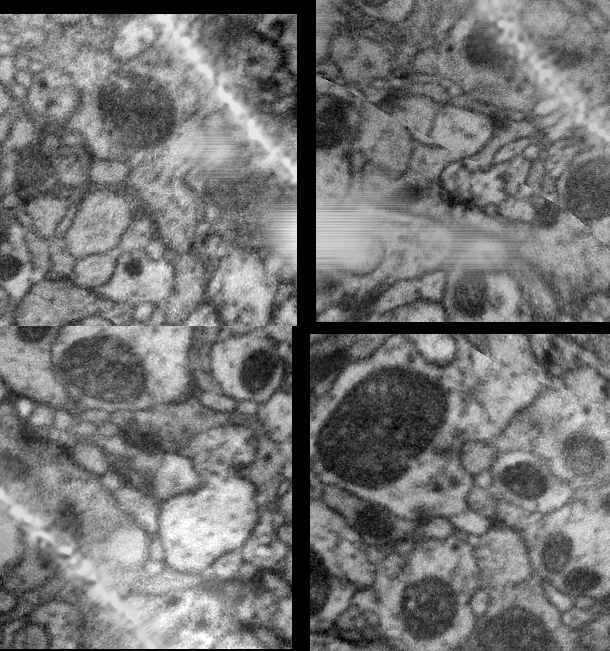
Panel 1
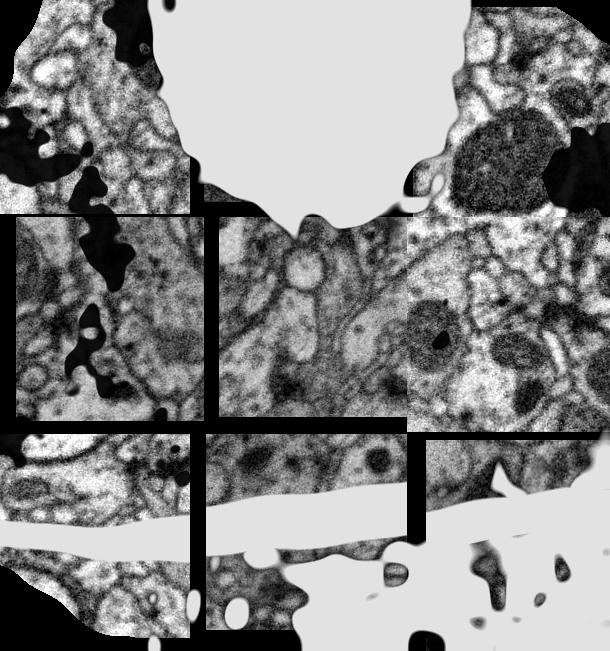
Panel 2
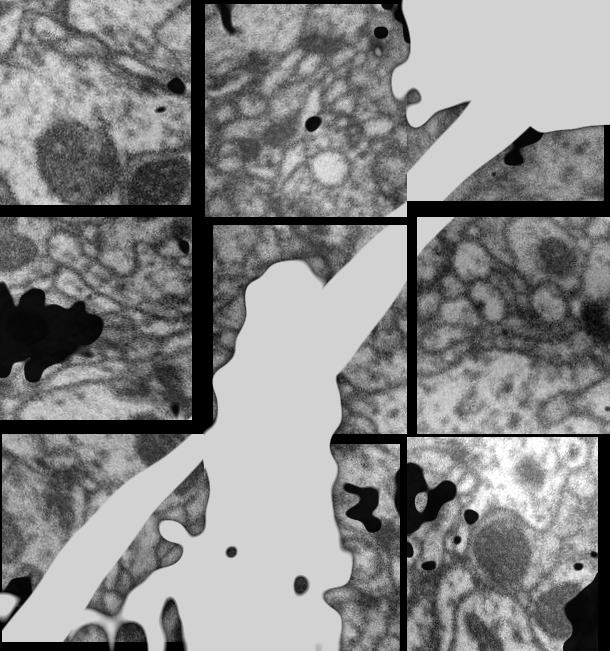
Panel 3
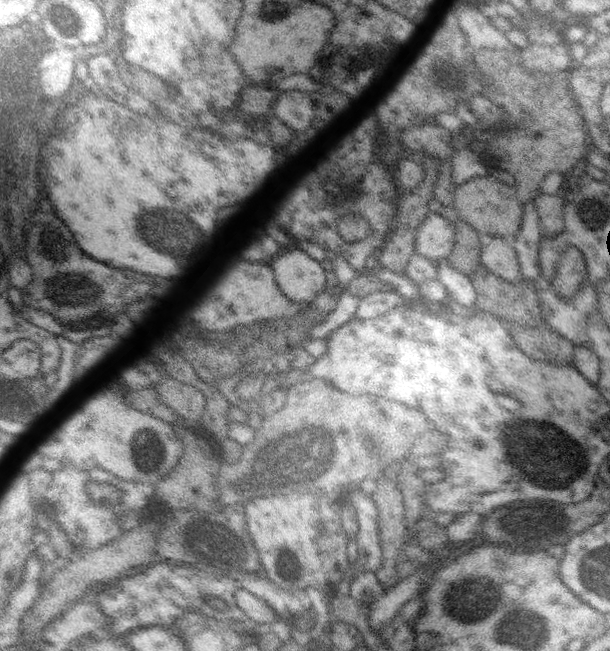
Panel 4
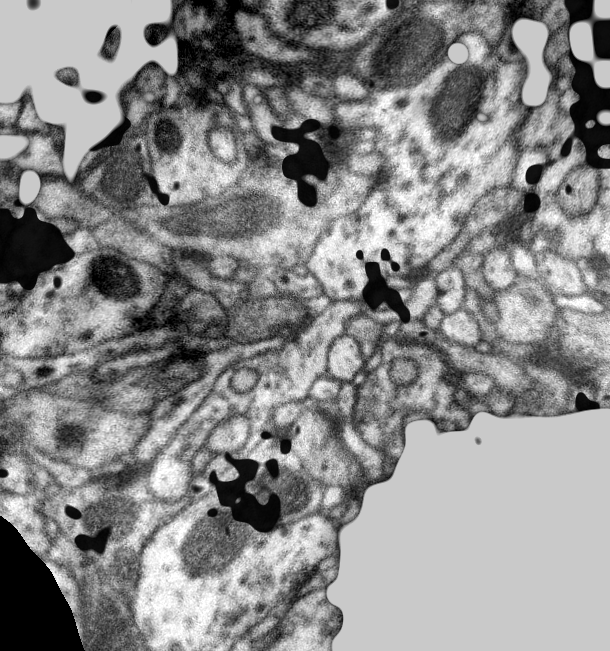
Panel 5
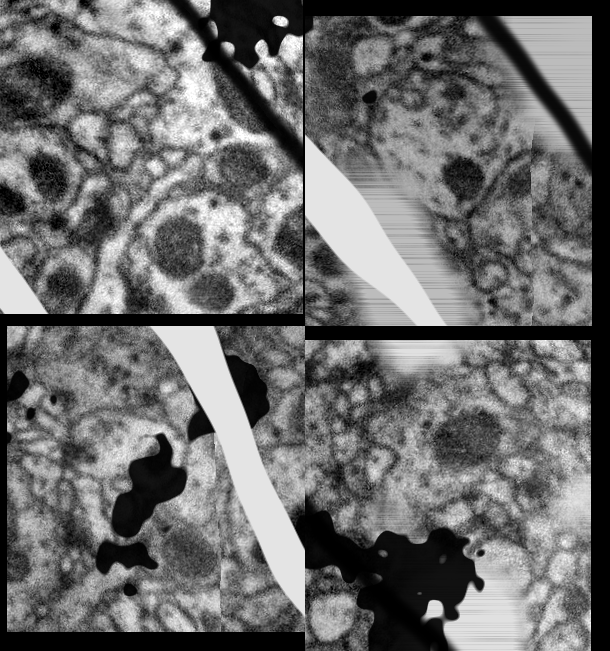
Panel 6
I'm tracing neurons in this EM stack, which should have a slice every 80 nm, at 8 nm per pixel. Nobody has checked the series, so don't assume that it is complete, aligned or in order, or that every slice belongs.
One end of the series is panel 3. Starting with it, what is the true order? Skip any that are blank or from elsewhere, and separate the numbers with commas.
3, 5, 4, 6, 2, 1

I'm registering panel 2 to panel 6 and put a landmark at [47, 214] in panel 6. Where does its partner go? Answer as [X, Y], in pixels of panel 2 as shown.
[547, 373]

